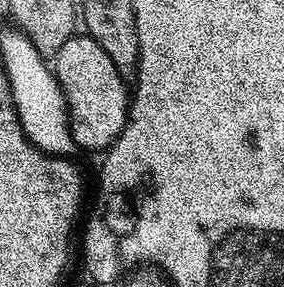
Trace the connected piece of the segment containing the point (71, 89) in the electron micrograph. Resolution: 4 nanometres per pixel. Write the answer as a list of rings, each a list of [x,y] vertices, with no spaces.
[[[73,33],[54,56],[55,76],[68,107],[68,128],[81,152],[103,152],[111,147],[128,120],[129,88],[124,88],[111,53],[100,43],[99,38],[87,33]]]

